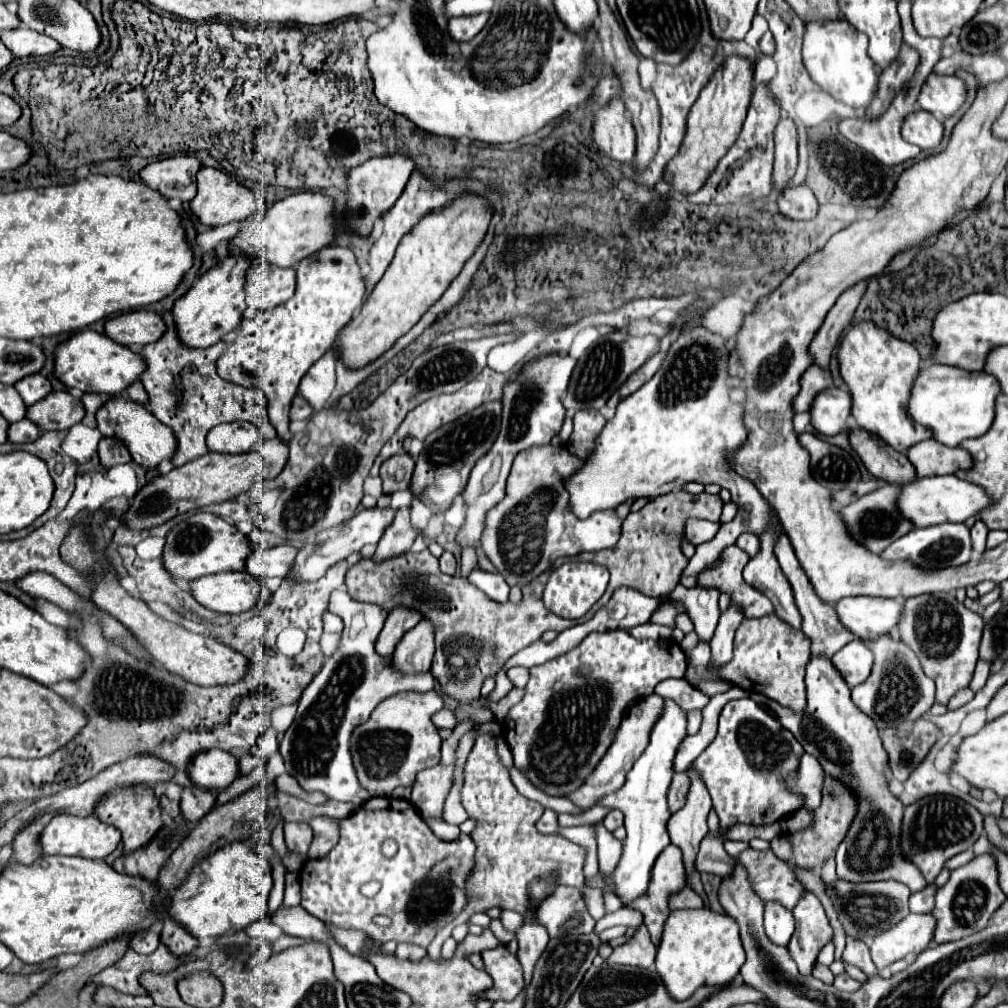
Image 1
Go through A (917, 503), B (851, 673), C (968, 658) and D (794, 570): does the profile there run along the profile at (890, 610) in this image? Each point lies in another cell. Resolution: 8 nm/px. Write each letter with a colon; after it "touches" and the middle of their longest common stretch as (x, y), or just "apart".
A: apart
B: touches (860, 638)
C: touches (901, 617)
D: touches (842, 622)

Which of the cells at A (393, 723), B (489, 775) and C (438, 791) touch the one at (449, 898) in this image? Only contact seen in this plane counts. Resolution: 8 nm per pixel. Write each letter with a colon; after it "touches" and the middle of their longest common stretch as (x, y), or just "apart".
A: touches (380, 796)
B: touches (466, 890)
C: touches (417, 810)

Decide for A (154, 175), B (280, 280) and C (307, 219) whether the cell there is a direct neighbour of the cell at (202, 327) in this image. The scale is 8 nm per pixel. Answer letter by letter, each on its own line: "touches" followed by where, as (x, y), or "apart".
A: apart
B: touches (243, 285)
C: touches (242, 255)

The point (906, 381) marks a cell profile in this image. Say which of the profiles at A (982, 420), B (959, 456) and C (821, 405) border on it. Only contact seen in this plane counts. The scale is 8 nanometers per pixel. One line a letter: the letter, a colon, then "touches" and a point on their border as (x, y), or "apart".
A: touches (908, 404)
B: touches (917, 443)
C: touches (851, 401)

